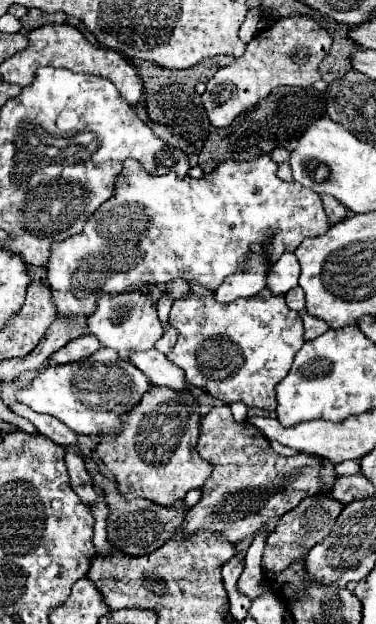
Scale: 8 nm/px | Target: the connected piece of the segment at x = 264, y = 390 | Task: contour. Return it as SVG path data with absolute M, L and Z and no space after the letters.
M190 284L190 296L178 298L170 310L170 324L180 332L176 346L166 354L172 364L184 370L186 382L206 390L210 396L230 402L244 402L248 408L276 410L276 384L290 372L296 352L304 344L304 326L298 312L290 310L284 296L274 296L270 290L262 290L256 296L234 300L230 304L218 304L214 292L202 288L202 284Z

